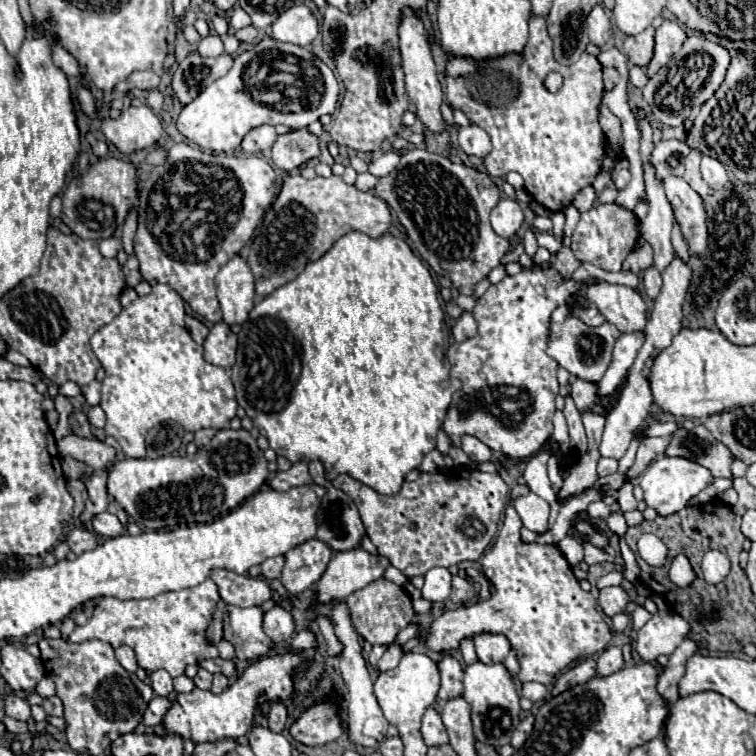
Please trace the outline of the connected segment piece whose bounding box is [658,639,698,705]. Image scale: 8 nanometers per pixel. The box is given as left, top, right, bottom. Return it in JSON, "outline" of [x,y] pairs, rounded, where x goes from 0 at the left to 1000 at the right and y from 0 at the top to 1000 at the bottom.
{"outline":[[[905,845],[902,853],[884,869],[884,880],[876,885],[870,898],[870,917],[881,925],[884,933],[897,927],[897,903],[907,890],[907,874],[923,864],[923,851],[915,845]]]}

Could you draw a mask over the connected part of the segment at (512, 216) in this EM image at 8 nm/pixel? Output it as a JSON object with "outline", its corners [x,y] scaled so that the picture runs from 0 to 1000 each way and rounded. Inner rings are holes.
{"outline":[[[669,261],[664,263],[653,276],[651,276],[651,284],[648,284],[648,292],[651,292],[651,303],[661,311],[661,313],[677,313],[683,311],[683,306],[690,300],[693,295],[693,282],[688,276],[688,271]]]}

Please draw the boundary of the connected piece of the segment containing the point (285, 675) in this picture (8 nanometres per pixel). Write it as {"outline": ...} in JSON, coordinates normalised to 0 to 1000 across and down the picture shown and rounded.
{"outline":[[[389,864],[347,869],[336,874],[294,919],[283,919],[278,914],[257,911],[254,917],[241,917],[228,930],[225,940],[220,943],[217,959],[222,970],[238,972],[241,978],[257,978],[259,983],[267,980],[288,980],[288,978],[315,978],[325,967],[331,967],[336,954],[336,940],[347,927],[373,927],[386,919],[386,896],[384,888],[397,877],[397,869]]]}

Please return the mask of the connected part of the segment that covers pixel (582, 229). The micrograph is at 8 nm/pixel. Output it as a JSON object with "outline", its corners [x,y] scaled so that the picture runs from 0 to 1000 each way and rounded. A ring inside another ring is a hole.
{"outline":[[[815,269],[794,271],[770,282],[757,311],[757,332],[765,345],[778,345],[802,358],[820,358],[825,343],[839,332],[847,316],[847,295],[836,279]]]}

